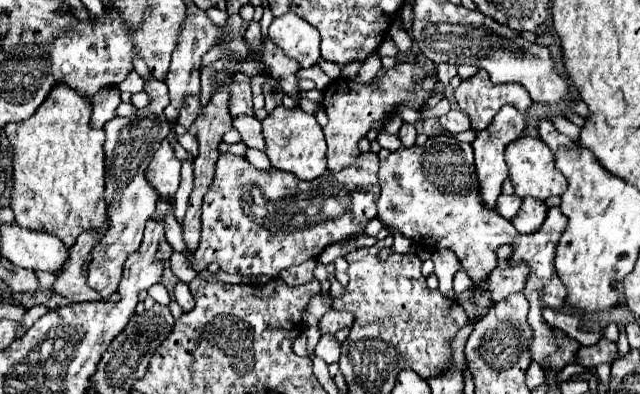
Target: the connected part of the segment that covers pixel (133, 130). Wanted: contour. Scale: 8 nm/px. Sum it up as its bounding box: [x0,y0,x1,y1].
[88,55,170,299]

